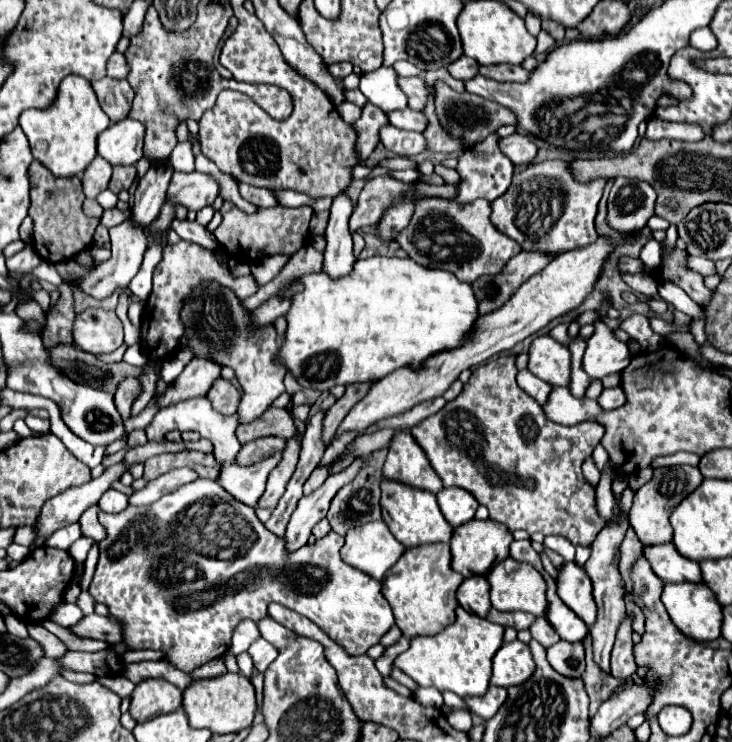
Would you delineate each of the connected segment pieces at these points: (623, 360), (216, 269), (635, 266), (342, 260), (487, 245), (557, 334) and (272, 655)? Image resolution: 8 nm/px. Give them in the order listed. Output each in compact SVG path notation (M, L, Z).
M598 320L594 326L596 350L584 352L584 370L590 378L600 380L608 374L622 372L630 364L630 350L612 334L612 330L602 320Z
M180 240L174 246L166 246L164 248L164 258L162 262L156 266L154 270L154 288L150 292L148 304L146 304L146 312L144 312L144 324L142 324L142 332L140 332L140 344L144 348L146 356L154 356L154 360L164 360L164 356L172 356L176 346L178 346L178 338L184 334L184 324L180 324L180 304L184 304L184 300L190 298L192 288L196 288L196 284L202 282L218 282L224 284L226 288L232 288L232 292L236 292L236 296L240 298L248 298L252 296L258 286L254 282L254 278L248 276L232 276L232 272L228 272L228 268L222 268L216 260L214 250L206 250L200 244L194 242L186 242Z
M623 256L622 258L620 258L619 269L623 272L635 274L642 272L644 265L639 258L635 259L628 256Z
M340 194L332 202L330 222L326 228L326 250L322 270L332 278L346 276L352 272L352 264L356 262L352 254L352 236L348 232L348 218L352 214L352 204L346 194Z
M444 198L420 200L420 204L416 204L416 214L396 242L418 264L448 270L464 282L474 282L480 276L496 276L506 262L520 252L520 244L508 240L508 236L500 234L492 224L492 206L488 200L474 200L464 206L466 208L460 208L460 204L452 204L452 200Z
M558 324L556 328L552 328L552 330L550 330L550 336L552 336L554 340L558 340L562 346L568 346L568 344L572 342L572 338L568 336L568 326L566 326L566 324Z
M258 638L258 640L254 640L252 646L248 648L248 654L252 656L256 670L258 670L258 672L264 672L264 670L276 660L278 650L276 650L272 644L268 644L266 640Z

